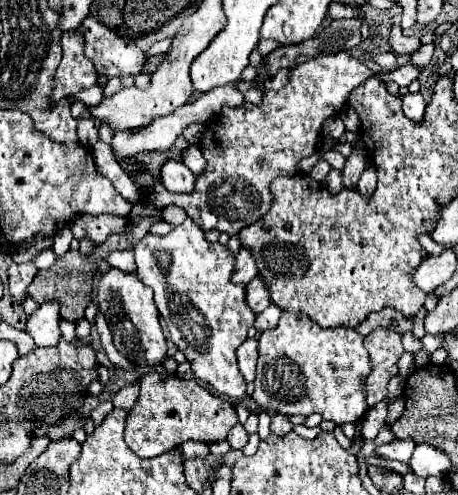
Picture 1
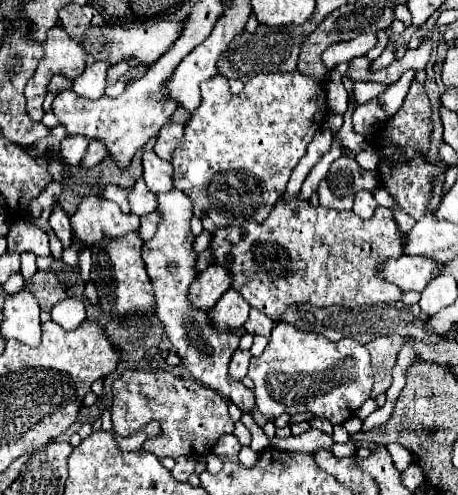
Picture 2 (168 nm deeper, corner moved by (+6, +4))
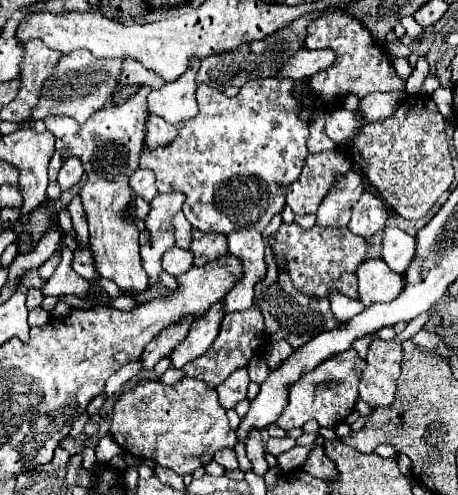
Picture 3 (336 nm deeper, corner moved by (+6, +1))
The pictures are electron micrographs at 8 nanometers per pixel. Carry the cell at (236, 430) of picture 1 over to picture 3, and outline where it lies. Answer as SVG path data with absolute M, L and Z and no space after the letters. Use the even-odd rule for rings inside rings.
M219 449L219 451L213 455L213 459L215 459L219 465L223 465L225 469L235 469L235 467L237 467L237 455L235 455L233 449Z

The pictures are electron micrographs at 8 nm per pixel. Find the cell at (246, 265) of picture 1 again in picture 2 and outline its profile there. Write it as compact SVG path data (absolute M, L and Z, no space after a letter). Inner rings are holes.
M209 266L189 286L189 302L199 310L211 310L221 294L229 290L229 272L221 266Z

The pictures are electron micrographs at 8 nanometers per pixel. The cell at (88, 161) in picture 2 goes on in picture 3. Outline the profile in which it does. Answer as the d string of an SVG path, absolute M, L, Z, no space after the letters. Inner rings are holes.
M71 157L71 159L63 161L63 167L61 167L61 171L59 171L57 181L59 181L61 189L67 191L67 189L71 189L73 185L77 185L77 183L81 181L81 177L83 177L83 165L81 165L81 159L79 159L79 157L77 157L77 159Z

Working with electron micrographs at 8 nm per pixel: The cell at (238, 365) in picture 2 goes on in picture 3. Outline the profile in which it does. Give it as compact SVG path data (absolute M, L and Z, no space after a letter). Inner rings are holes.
M247 367L235 369L235 371L217 387L219 403L221 403L225 409L233 409L239 401L245 399L245 395L247 395L247 385L249 385Z

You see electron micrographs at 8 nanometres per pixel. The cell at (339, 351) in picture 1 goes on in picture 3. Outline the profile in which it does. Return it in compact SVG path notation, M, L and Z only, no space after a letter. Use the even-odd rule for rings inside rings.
M347 349L345 353L333 355L331 359L323 361L309 373L303 373L297 385L289 385L289 405L283 409L281 417L275 423L287 431L293 427L301 427L309 419L319 421L321 427L335 427L337 423L345 421L353 413L355 403L359 399L357 385L363 369L365 359L361 359L355 349Z

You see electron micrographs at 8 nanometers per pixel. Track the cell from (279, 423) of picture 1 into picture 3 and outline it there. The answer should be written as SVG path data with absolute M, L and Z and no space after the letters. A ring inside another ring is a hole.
M283 437L283 439L269 439L267 441L267 451L271 453L271 455L281 455L281 453L285 453L285 451L289 451L291 447L295 447L295 441L291 439L291 437Z

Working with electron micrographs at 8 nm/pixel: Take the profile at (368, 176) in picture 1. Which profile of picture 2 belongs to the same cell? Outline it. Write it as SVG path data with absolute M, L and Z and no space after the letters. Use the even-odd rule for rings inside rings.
M367 190L357 192L353 212L355 212L355 214L361 218L361 220L369 220L369 218L373 218L375 208L377 208L377 202L375 202L373 192L367 192Z

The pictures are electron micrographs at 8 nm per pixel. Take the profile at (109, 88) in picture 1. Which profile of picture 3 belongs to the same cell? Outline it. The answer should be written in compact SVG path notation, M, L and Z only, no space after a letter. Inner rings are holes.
M127 59L121 69L119 85L149 85L153 89L159 89L161 85L165 85L165 81L161 77L157 77L155 73L145 71L145 67L141 67L141 63Z

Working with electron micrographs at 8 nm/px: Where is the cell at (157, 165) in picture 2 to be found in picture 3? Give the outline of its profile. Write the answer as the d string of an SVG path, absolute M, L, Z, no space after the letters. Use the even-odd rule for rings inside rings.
M141 167L135 169L131 175L131 189L135 191L135 195L143 197L145 201L151 201L157 195L153 173L149 173L149 169L141 169Z

